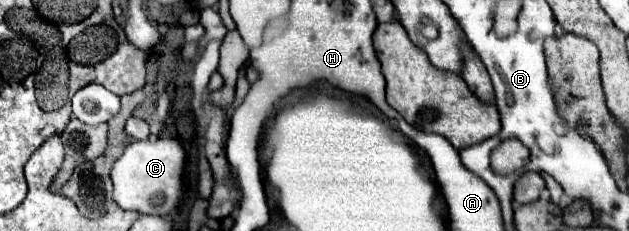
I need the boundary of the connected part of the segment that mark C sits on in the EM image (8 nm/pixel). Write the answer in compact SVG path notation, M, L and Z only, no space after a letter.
M173 137L133 141L125 147L125 153L115 161L111 169L111 179L115 185L113 201L123 209L133 209L145 215L169 215L183 193L183 165L185 151L181 143Z

